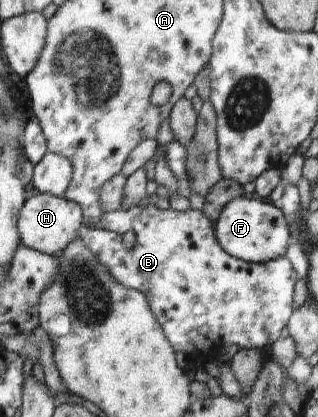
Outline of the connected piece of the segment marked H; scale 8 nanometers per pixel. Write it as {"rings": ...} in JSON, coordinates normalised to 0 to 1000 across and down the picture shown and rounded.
{"rings":[[[126,460],[88,472],[72,504],[63,508],[53,540],[66,585],[126,607],[167,614],[198,604],[204,592],[230,573],[258,564],[264,552],[255,496],[245,496],[242,487],[223,487],[211,477]]]}

